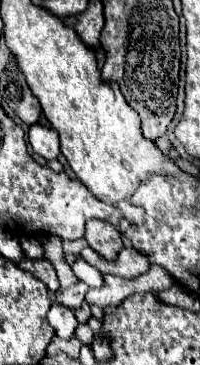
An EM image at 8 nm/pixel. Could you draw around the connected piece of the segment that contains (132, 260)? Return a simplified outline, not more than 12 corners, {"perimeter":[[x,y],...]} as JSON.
{"perimeter":[[85,247],[81,255],[101,273],[133,279],[149,269],[147,257],[123,247],[107,261]]}

